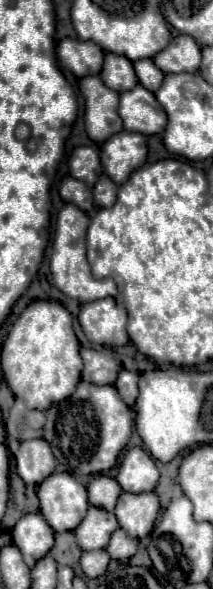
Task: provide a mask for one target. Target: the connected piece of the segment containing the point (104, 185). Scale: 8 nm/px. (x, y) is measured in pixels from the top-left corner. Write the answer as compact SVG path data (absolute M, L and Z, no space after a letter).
M102 174L96 182L96 186L92 188L92 192L94 192L94 202L98 206L112 206L112 202L116 202L118 184L114 184L106 174Z

